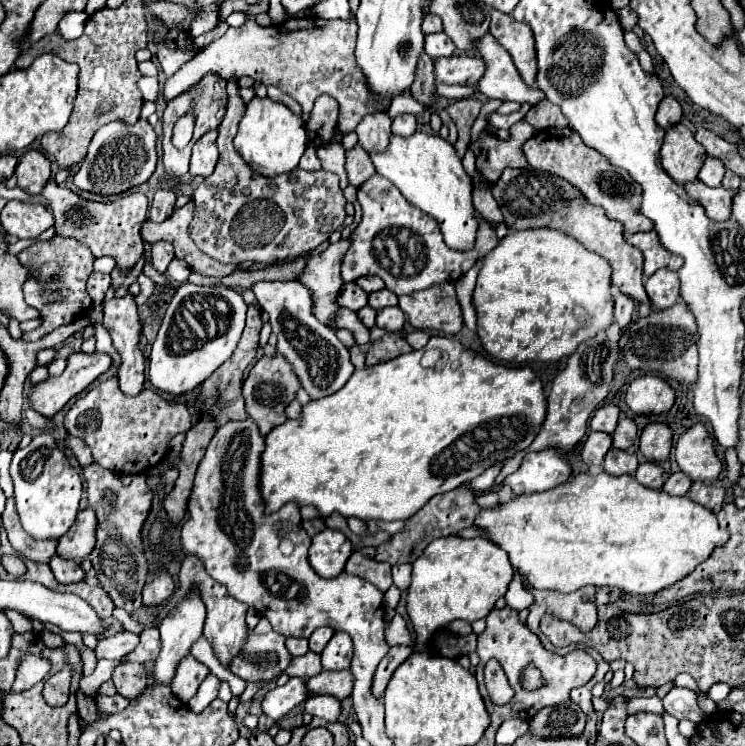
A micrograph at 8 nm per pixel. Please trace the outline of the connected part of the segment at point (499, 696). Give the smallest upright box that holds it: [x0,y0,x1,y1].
[484,660,514,705]

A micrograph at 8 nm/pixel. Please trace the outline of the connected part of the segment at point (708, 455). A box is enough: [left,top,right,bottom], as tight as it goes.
[674,423,722,481]

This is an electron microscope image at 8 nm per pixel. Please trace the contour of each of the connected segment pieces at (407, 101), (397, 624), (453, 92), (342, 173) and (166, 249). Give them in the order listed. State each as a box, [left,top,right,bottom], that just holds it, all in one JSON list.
[[388,95,422,119],[386,613,416,649],[436,83,476,99],[318,143,348,189],[150,241,174,273]]

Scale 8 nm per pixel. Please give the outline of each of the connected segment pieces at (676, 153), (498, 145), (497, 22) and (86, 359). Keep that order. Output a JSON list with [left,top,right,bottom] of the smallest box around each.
[[660,125,706,185],[472,121,532,183],[490,9,536,87],[28,351,112,417]]

